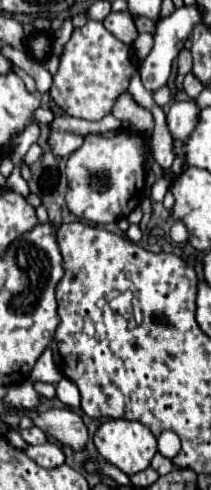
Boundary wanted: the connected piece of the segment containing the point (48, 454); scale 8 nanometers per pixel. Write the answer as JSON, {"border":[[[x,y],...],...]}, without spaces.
{"border":[[[47,441],[47,443],[43,443],[43,445],[27,445],[25,453],[27,453],[37,465],[41,465],[41,467],[45,467],[45,469],[59,467],[59,465],[63,465],[63,461],[65,461],[65,455],[63,455],[61,447],[55,445],[55,443],[51,443],[51,441]]]}

